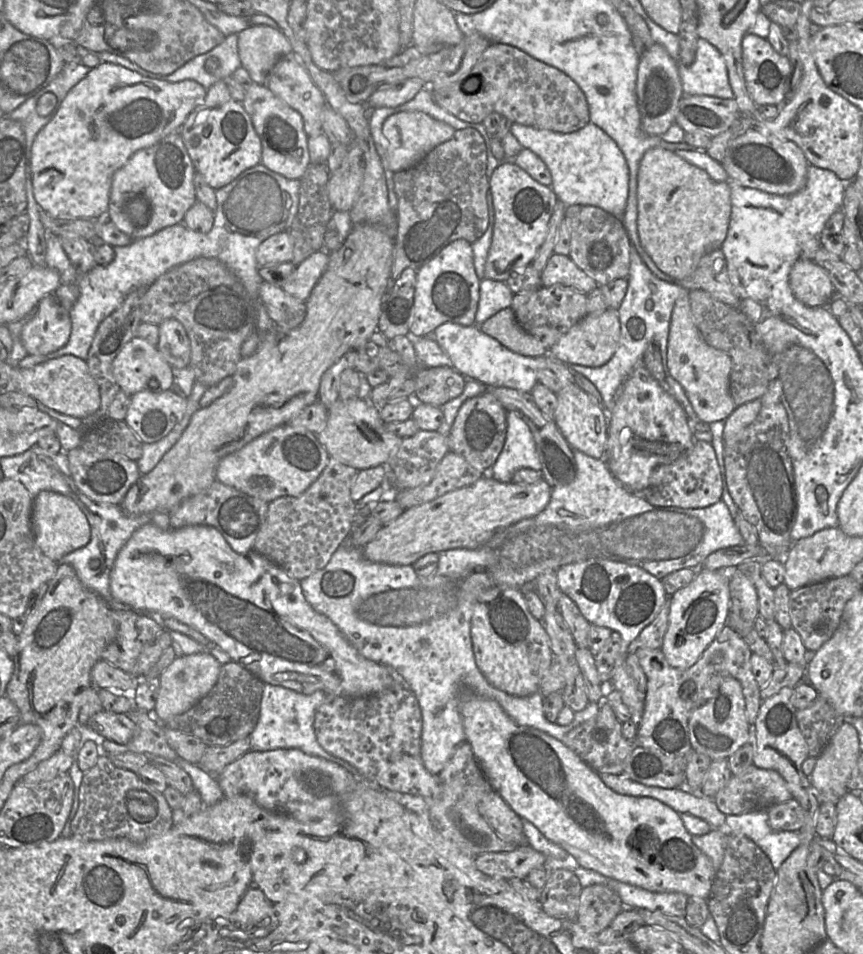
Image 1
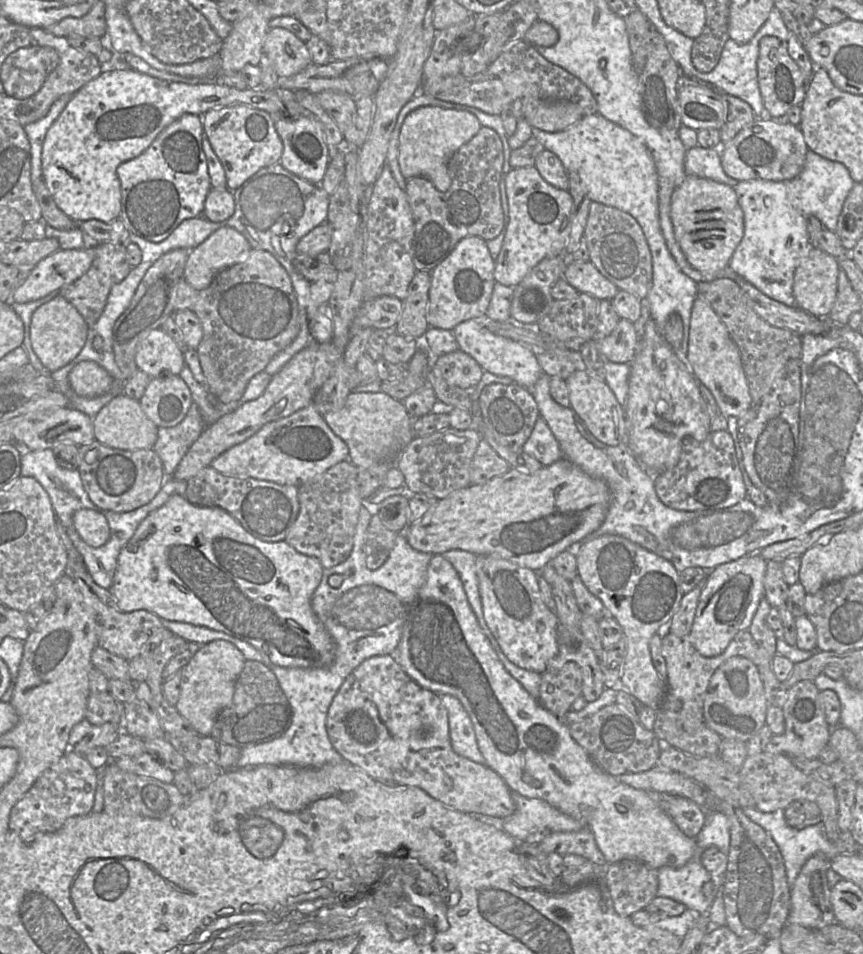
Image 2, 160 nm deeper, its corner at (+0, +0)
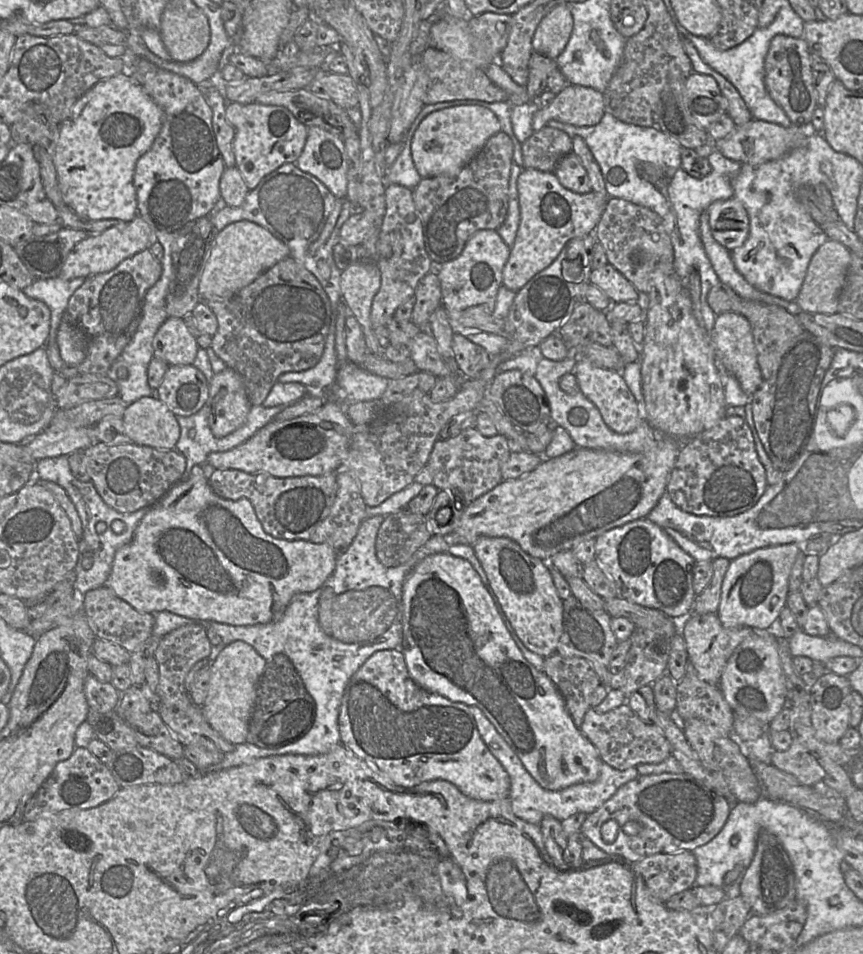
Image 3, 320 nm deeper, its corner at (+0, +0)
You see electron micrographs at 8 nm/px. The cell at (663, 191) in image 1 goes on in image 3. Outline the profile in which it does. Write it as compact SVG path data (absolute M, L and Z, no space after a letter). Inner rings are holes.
M734 197L712 203L704 212L713 238L728 251L740 247L749 234L749 216Z

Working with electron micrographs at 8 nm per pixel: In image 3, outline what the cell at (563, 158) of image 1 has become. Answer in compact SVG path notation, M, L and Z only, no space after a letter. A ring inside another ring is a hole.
M608 112L595 126L576 127L554 120L550 120L548 126L566 132L572 139L579 136L585 141L600 167L609 198L624 199L647 207L661 216L673 246L676 274L680 279L690 272L699 274L701 295L698 310L702 326L709 333L717 315L707 303L707 294L720 281L701 241L700 218L712 203L733 198L733 176L742 163L726 158L715 149L707 157L710 173L703 178L694 178L682 167L682 147L676 140L655 127L625 123Z

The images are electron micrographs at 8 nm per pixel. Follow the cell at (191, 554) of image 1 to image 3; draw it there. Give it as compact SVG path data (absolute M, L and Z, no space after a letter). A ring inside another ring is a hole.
M204 464L195 465L187 476L148 509L147 514L138 524L132 540L116 552L106 586L141 613L168 611L199 622L218 622L232 626L261 625L279 619L296 595L321 588L332 575L337 557L338 552L327 544L316 544L307 540L284 540L269 535L264 531L249 500L232 501L219 497L209 485Z

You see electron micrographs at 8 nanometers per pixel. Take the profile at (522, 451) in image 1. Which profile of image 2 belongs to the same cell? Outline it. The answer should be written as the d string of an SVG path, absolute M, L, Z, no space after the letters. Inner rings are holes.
M541 417L536 421L522 450L537 459L543 466L551 465L563 457L559 442Z

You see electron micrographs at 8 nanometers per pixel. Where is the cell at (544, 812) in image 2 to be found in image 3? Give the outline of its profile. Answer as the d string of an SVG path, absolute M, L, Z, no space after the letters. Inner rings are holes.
M483 712L482 716L483 742L508 773L510 778L509 799L512 812L525 822L539 824L546 816L552 816L562 821L578 813L592 814L611 798L621 786L639 776L637 767L621 771L601 762L600 774L594 782L578 783L558 791L546 790L528 773L517 755L496 731Z

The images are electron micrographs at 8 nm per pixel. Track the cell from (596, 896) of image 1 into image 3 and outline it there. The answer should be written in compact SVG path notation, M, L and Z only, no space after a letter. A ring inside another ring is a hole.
M692 851L650 855L634 862L632 870L643 879L651 895L661 903L675 894L692 888L697 876L696 859Z

